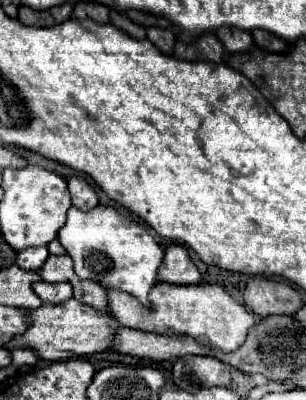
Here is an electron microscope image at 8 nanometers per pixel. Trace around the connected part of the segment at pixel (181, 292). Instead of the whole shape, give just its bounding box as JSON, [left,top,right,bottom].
[107,281,255,353]

